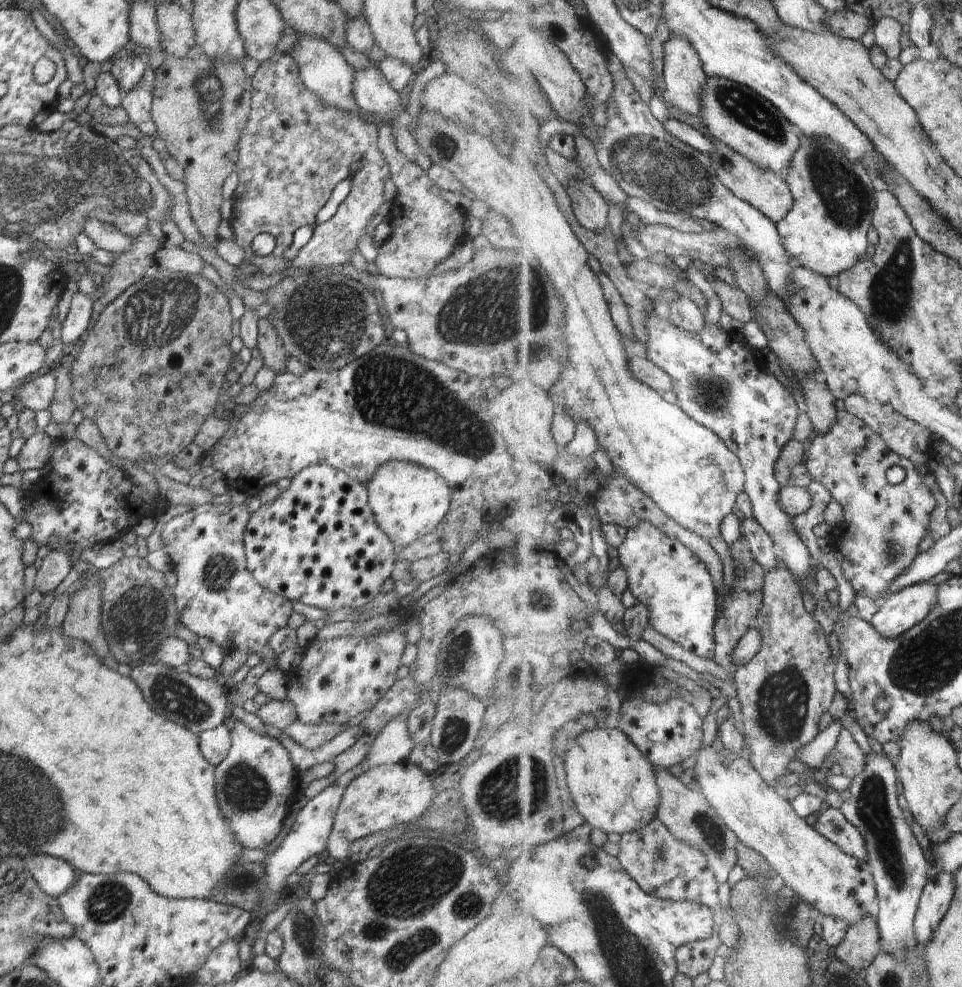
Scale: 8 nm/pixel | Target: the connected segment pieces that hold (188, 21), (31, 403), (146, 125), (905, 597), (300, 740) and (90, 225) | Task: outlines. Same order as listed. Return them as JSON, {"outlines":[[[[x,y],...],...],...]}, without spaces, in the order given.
{"outlines":[[[[162,2],[155,6],[155,15],[164,52],[178,58],[188,56],[192,46],[197,44],[191,13],[176,2]]],[[[52,372],[45,375],[37,376],[26,382],[20,384],[13,391],[13,403],[18,403],[26,410],[48,411],[52,398],[56,392],[56,378]]],[[[148,66],[136,88],[123,93],[121,107],[128,114],[130,121],[145,136],[152,136],[156,132],[156,125],[152,120],[152,90],[154,90],[155,71]]],[[[930,581],[904,588],[880,604],[871,623],[886,638],[898,638],[924,622],[940,602],[940,585]]],[[[296,719],[288,728],[283,731],[286,732],[288,738],[292,738],[296,744],[306,748],[306,750],[314,750],[326,742],[334,740],[338,734],[342,732],[344,724],[321,724],[319,726],[312,726],[304,724]]],[[[90,218],[82,222],[82,232],[94,242],[96,248],[112,252],[128,252],[132,248],[132,237],[122,234],[115,226]]]]}

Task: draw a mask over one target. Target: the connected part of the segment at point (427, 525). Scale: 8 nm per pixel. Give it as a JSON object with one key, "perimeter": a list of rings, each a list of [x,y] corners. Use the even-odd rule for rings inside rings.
{"perimeter":[[[390,460],[382,464],[367,484],[368,504],[378,526],[390,538],[396,550],[401,550],[422,536],[438,530],[438,525],[450,511],[451,490],[446,480],[432,468],[414,462]]]}

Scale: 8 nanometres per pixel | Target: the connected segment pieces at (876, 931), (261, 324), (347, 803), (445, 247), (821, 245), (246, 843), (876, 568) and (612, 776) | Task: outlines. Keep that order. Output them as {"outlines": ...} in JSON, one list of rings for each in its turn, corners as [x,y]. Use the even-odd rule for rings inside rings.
{"outlines":[[[[875,914],[866,916],[864,920],[850,925],[848,934],[840,946],[838,956],[856,971],[870,968],[882,952],[882,932]]],[[[260,317],[258,321],[257,348],[261,352],[264,366],[273,370],[275,374],[286,372],[288,354],[276,328],[267,317]]],[[[400,761],[370,768],[351,780],[334,817],[334,826],[325,848],[328,854],[334,860],[347,864],[351,855],[350,847],[355,840],[400,824],[413,824],[434,802],[436,792],[431,777],[418,765]]],[[[391,125],[378,127],[377,144],[388,164],[389,179],[394,182],[397,194],[390,206],[389,224],[393,231],[378,248],[374,264],[381,275],[388,277],[417,279],[430,276],[432,270],[466,239],[464,209],[448,203],[440,194],[441,189],[430,180],[424,169],[410,162],[398,150]]],[[[802,135],[802,144],[794,160],[792,160],[792,166],[789,169],[788,181],[790,188],[796,199],[795,207],[793,211],[790,212],[788,216],[778,225],[780,236],[782,236],[782,242],[784,246],[789,250],[791,254],[794,254],[794,257],[801,266],[804,266],[818,274],[822,274],[828,278],[834,278],[834,276],[840,276],[848,270],[852,270],[859,261],[865,259],[866,252],[868,252],[868,246],[870,246],[870,240],[868,240],[868,232],[872,230],[875,208],[878,208],[877,192],[874,190],[874,184],[872,184],[872,176],[870,176],[870,170],[866,168],[864,162],[854,162],[850,160],[846,148],[842,148],[838,142],[834,142],[832,138],[810,138],[810,136]]],[[[230,719],[228,724],[231,742],[228,756],[214,770],[218,804],[222,806],[220,810],[222,810],[224,818],[230,822],[234,838],[240,846],[266,850],[268,844],[271,844],[282,830],[282,822],[289,810],[288,802],[296,796],[299,786],[297,775],[299,770],[292,764],[288,750],[282,746],[278,739],[267,734],[260,734],[237,719]]],[[[847,409],[839,411],[838,420],[828,434],[816,434],[811,440],[806,466],[814,481],[825,484],[833,497],[844,506],[845,521],[837,526],[830,536],[830,540],[834,542],[836,558],[844,569],[844,575],[856,594],[869,596],[874,600],[880,599],[890,590],[890,586],[913,566],[920,554],[920,544],[930,532],[932,516],[943,504],[943,500],[934,494],[913,460],[894,452],[882,438],[881,433],[876,432],[865,420],[854,416],[854,413]],[[893,466],[901,466],[907,474],[898,484],[892,484],[888,480],[888,470]]],[[[594,728],[578,736],[578,744],[566,754],[562,763],[563,778],[575,804],[582,816],[593,828],[599,828],[607,834],[625,835],[646,828],[659,816],[662,792],[658,782],[658,769],[642,749],[624,732],[622,728]]]]}

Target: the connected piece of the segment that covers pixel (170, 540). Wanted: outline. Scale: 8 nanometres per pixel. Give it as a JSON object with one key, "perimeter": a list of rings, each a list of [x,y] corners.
{"perimeter":[[[227,502],[223,505],[210,503],[198,505],[168,521],[162,530],[162,542],[163,549],[170,556],[173,570],[177,574],[177,584],[172,589],[172,596],[180,622],[197,636],[218,644],[225,654],[231,652],[241,652],[246,656],[259,654],[264,659],[262,663],[267,664],[268,670],[271,670],[277,668],[275,660],[278,656],[268,646],[268,640],[276,630],[287,626],[293,610],[290,600],[260,586],[250,574],[243,542],[243,534],[247,530],[250,516],[247,503],[238,506],[230,506]]]}

